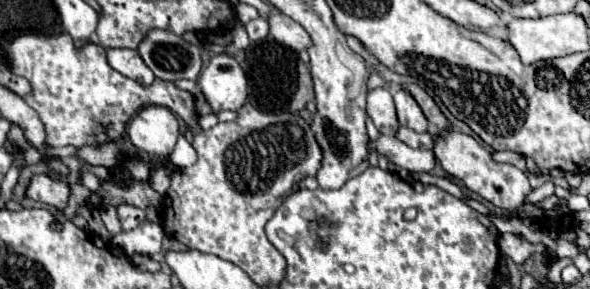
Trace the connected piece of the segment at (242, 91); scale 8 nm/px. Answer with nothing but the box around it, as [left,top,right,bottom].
[198,54,248,112]

